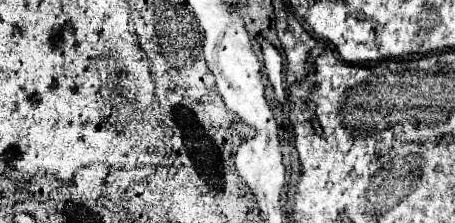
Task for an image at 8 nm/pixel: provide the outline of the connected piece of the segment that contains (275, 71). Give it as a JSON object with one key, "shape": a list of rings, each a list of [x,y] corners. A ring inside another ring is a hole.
{"shape":[[[260,36],[258,40],[260,40],[260,44],[262,44],[268,80],[270,80],[272,86],[274,86],[276,98],[280,100],[280,104],[284,104],[284,102],[286,102],[286,90],[284,90],[284,86],[282,86],[282,58],[280,58],[278,50],[276,50],[272,44],[268,44],[266,40],[262,40],[262,36]]]}

